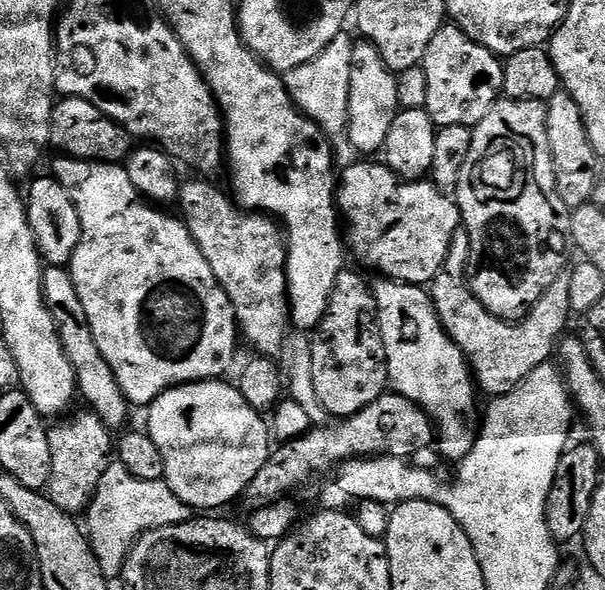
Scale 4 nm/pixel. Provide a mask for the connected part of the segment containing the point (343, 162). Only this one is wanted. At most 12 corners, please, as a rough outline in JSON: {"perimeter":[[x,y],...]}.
{"perimeter":[[342,32],[284,71],[291,100],[329,135],[338,167],[359,160],[349,139],[354,39]]}

